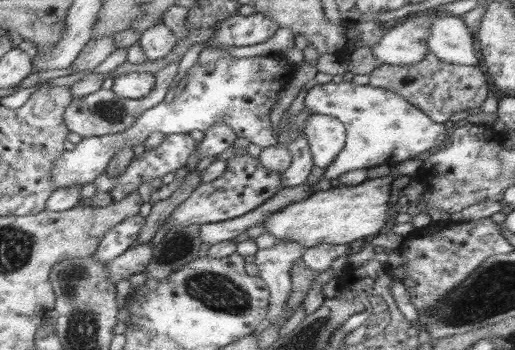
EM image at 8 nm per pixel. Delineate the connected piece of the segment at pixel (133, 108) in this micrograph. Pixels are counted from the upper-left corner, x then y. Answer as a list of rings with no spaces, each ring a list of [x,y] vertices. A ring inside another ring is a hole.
[[[170,62],[154,74],[154,86],[141,99],[125,99],[117,97],[110,89],[99,88],[95,93],[90,93],[83,97],[75,97],[65,107],[62,119],[71,133],[75,133],[82,138],[89,136],[100,136],[105,134],[121,133],[135,123],[140,115],[162,101],[163,96],[169,88],[171,79],[177,73],[177,62]]]

